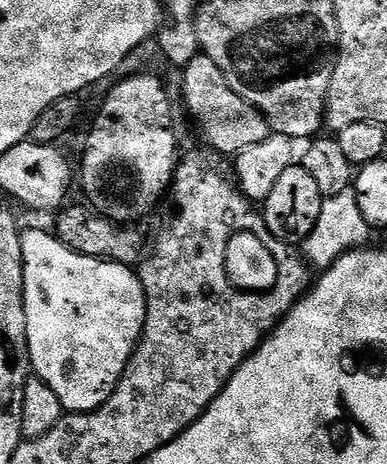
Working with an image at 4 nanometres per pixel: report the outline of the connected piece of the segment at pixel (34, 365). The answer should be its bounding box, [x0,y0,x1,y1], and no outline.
[20,229,146,414]

